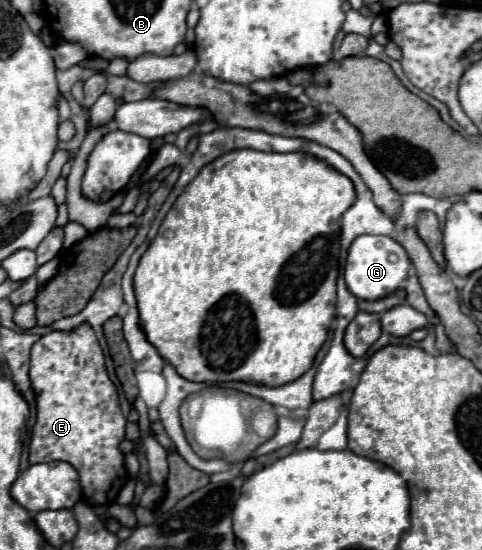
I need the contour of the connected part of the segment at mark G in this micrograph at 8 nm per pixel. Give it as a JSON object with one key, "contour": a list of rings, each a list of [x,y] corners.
{"contour":[[[363,234],[355,238],[349,246],[347,262],[345,262],[345,284],[361,300],[379,300],[391,292],[395,292],[401,280],[407,278],[409,256],[399,242],[389,236],[371,236]]]}

